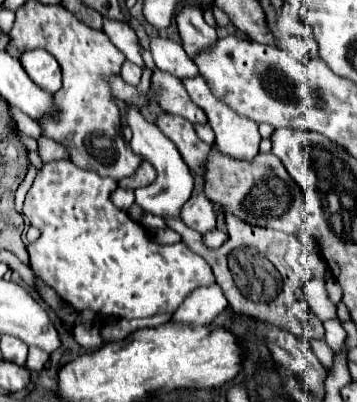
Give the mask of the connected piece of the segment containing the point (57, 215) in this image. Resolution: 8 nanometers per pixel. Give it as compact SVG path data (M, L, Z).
M71 161L45 163L33 181L33 187L29 189L23 207L31 225L41 229L41 237L27 249L31 257L31 269L77 313L89 309L99 317L121 319L173 313L187 293L191 293L195 287L201 287L203 283L215 281L213 271L209 263L201 255L193 253L185 243L155 243L147 229L143 229L125 211L117 209L109 201L113 189L117 189L117 183L113 179L89 173L87 169L79 169Z

